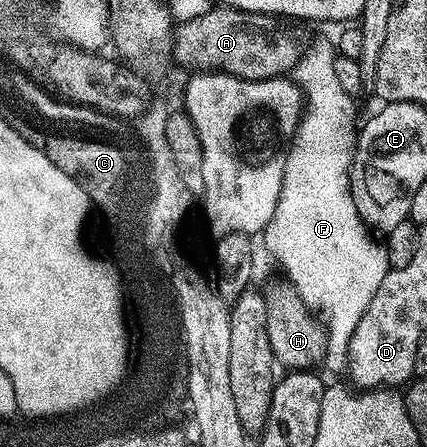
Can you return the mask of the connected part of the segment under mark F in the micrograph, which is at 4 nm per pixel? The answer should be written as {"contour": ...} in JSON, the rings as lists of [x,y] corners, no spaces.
{"contour":[[[318,39],[310,48],[299,54],[292,68],[292,79],[304,100],[304,114],[297,120],[296,130],[289,140],[284,165],[284,177],[276,213],[260,239],[266,242],[270,255],[286,270],[289,282],[297,289],[298,295],[311,311],[320,316],[326,329],[325,366],[342,371],[346,365],[347,346],[352,333],[360,323],[368,301],[380,289],[387,271],[391,270],[385,246],[370,240],[371,228],[358,215],[356,201],[350,192],[350,160],[354,158],[356,123],[354,127],[355,100],[344,89],[340,89],[332,61],[336,48],[326,39]]]}

